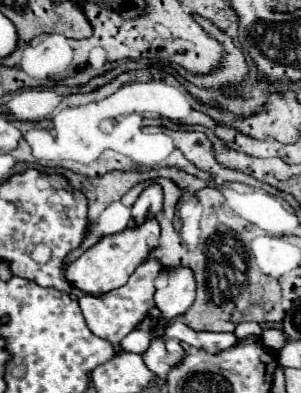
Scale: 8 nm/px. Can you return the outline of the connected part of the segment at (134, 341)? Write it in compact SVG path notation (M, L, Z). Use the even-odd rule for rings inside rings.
M132 330L122 342L120 342L120 350L122 352L138 352L142 354L148 348L150 342L150 332L144 330Z

